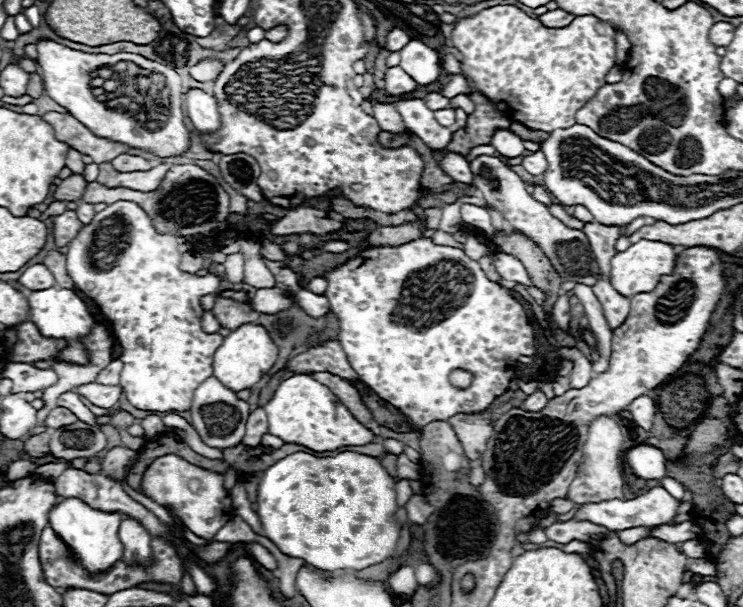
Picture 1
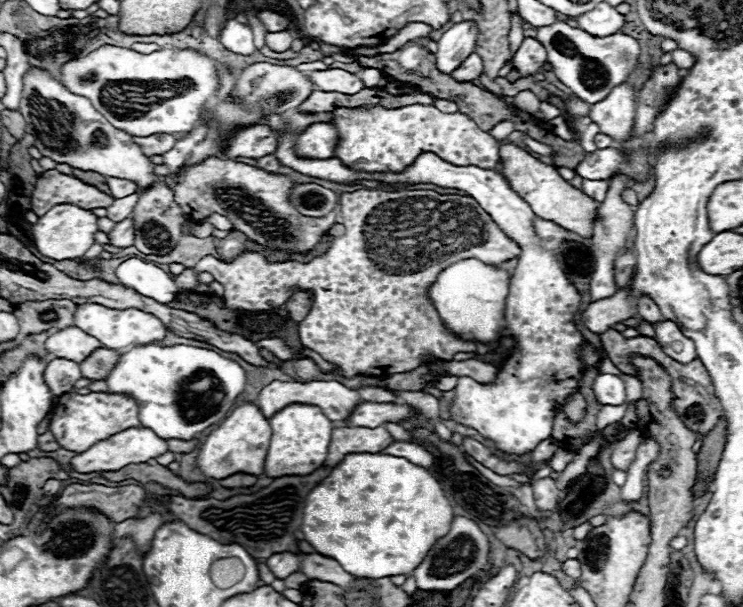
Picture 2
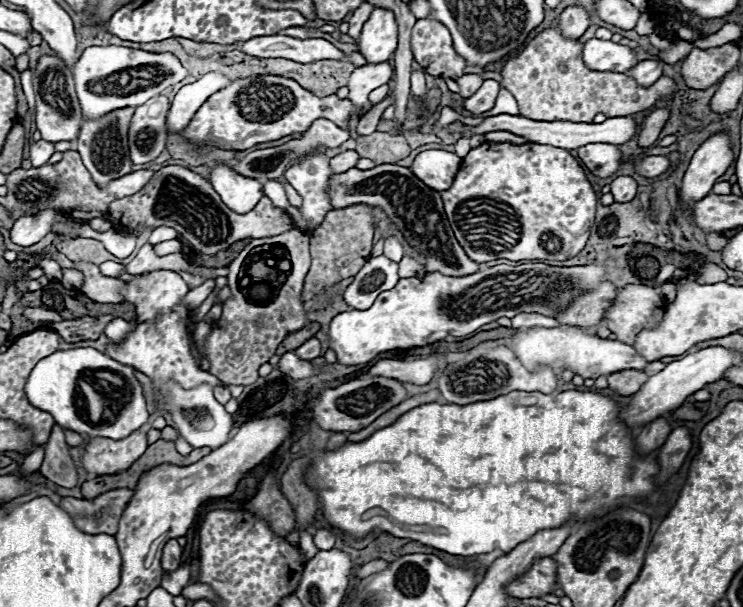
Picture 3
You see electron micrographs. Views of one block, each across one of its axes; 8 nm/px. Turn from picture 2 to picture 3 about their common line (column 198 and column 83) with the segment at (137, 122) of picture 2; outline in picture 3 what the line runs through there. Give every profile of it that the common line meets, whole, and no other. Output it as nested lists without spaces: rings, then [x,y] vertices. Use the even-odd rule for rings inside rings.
[[[90,46],[74,66],[76,92],[84,118],[98,118],[118,108],[142,106],[146,100],[160,96],[162,90],[178,84],[186,76],[186,68],[170,52],[146,52],[124,46]]]

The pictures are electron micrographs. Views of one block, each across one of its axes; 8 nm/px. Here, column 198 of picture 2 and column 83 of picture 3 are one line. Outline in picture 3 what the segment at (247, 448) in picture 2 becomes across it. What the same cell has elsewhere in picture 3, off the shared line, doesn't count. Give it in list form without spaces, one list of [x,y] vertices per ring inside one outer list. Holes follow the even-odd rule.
[[[134,430],[130,436],[122,440],[110,438],[90,438],[84,446],[82,466],[88,474],[110,474],[110,472],[124,472],[130,468],[142,452],[148,448],[146,432]]]

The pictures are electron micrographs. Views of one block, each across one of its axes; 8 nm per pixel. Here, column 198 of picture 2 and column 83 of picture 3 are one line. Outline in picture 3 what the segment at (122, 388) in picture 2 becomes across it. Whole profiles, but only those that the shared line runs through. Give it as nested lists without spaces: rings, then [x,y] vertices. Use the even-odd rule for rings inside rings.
[[[74,348],[42,358],[28,376],[24,392],[34,408],[52,414],[58,426],[78,434],[120,440],[150,418],[134,370],[94,348]]]

